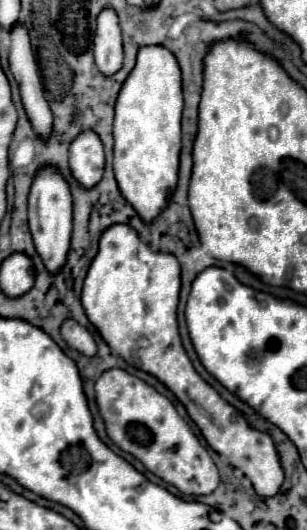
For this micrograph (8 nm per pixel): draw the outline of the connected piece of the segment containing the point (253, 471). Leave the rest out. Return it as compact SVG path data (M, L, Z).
M111 224L99 238L99 252L93 258L89 272L83 282L83 294L81 302L83 308L89 316L89 320L95 324L103 340L131 366L137 366L153 376L157 376L187 408L191 420L199 426L203 438L207 444L217 450L217 454L227 456L229 462L239 468L251 482L253 488L259 496L275 496L277 490L283 484L283 468L279 462L279 454L275 450L273 438L263 432L255 430L249 426L249 422L243 418L241 412L235 410L227 400L223 400L213 386L209 386L193 368L181 338L177 330L177 302L179 302L179 288L181 288L181 278L179 278L179 262L173 254L151 254L149 248L139 240L137 232L129 224Z

